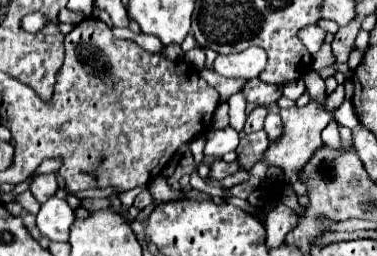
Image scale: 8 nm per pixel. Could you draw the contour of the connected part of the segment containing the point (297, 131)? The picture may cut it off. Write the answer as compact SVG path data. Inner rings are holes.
M309 70L305 76L305 88L307 88L307 94L309 94L309 104L303 106L303 108L289 108L289 110L281 110L281 120L283 120L283 134L279 136L279 140L271 142L269 148L263 152L261 156L261 162L267 162L269 166L279 166L283 172L285 172L285 178L287 182L293 182L295 180L295 174L305 166L305 162L313 156L313 152L317 148L323 146L323 140L321 140L321 130L331 122L331 112L325 108L325 98L329 96L327 94L327 88L325 88L325 82L323 78L315 72L315 70Z

